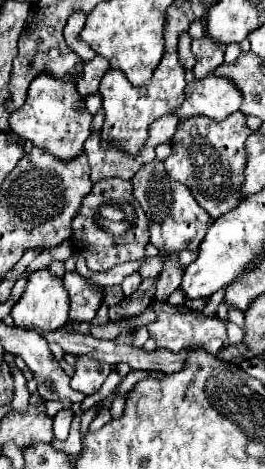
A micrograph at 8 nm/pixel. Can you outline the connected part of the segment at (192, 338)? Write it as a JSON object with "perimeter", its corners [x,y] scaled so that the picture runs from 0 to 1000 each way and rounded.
{"perimeter":[[[577,646],[570,650],[592,667],[592,684],[555,693],[570,719],[592,727],[592,740],[623,740],[645,744],[653,753],[675,753],[698,740],[766,740],[781,753],[819,757],[826,744],[857,740],[857,710],[849,710],[849,689],[834,680],[804,676],[766,676],[743,663],[713,663],[713,667],[675,667],[660,655],[630,650],[630,646]]]}

